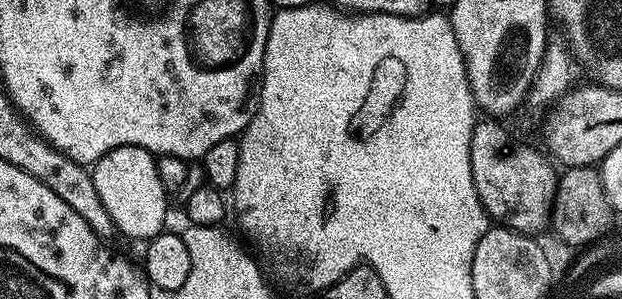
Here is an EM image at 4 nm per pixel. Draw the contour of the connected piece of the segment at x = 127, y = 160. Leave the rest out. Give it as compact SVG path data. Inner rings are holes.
M121 146L93 163L92 177L96 196L100 196L100 204L108 208L108 216L119 235L122 233L126 238L149 240L163 233L168 195L164 184L160 184L155 155L139 146Z

